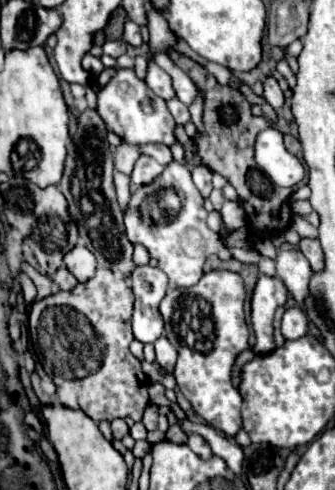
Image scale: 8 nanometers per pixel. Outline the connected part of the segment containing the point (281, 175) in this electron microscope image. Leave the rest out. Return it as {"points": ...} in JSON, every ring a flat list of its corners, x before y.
{"points":[[267,127,257,135,255,161,279,187,293,187,305,177,301,161,285,149,283,133,275,127]]}

